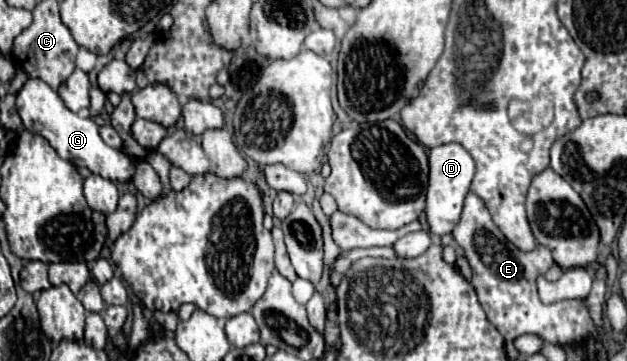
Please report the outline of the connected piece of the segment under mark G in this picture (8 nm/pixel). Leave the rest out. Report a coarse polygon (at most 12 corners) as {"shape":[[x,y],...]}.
{"shape":[[41,79],[17,93],[23,127],[61,159],[111,181],[131,181],[137,161],[105,145]]}

